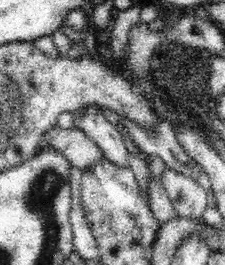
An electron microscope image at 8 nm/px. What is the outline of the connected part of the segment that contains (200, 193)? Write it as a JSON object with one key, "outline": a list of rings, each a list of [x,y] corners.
{"outline":[[[167,167],[162,172],[160,180],[178,217],[199,220],[207,207],[206,190],[193,178]]]}

